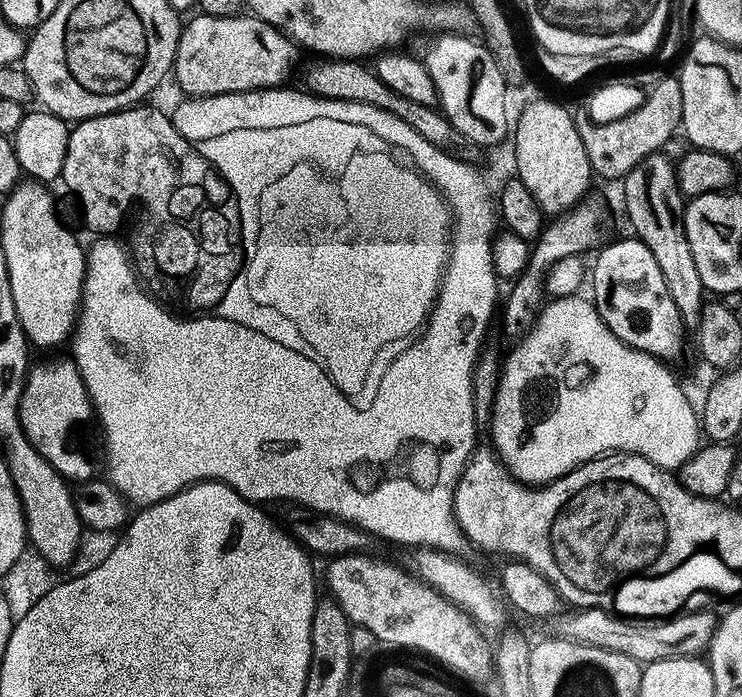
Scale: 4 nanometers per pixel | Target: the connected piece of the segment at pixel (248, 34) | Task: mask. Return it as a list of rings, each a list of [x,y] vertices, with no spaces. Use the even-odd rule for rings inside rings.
[[[196,14],[180,32],[173,77],[187,97],[255,92],[285,85],[298,60],[299,47],[272,24],[251,14],[205,16]]]

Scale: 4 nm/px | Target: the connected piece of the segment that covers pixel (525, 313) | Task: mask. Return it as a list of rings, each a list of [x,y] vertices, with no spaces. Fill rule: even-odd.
[[[594,196],[585,197],[576,204],[568,213],[561,217],[555,217],[550,223],[547,223],[540,235],[536,238],[533,248],[529,253],[526,266],[520,272],[520,275],[511,283],[511,288],[506,302],[502,304],[500,315],[502,314],[502,326],[506,335],[512,340],[519,339],[536,321],[546,300],[545,278],[548,274],[548,268],[559,258],[583,255],[587,253],[590,241],[597,234],[597,227],[602,222],[602,216],[606,214],[604,202]]]

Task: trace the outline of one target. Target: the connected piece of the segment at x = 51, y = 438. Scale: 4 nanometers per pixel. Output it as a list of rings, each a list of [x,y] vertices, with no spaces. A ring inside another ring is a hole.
[[[65,356],[65,358],[46,360],[40,364],[33,363],[29,367],[23,394],[20,395],[19,416],[23,432],[30,439],[31,444],[66,480],[81,482],[95,475],[92,454],[86,442],[85,432],[88,422],[92,422],[94,418],[92,402],[74,360]]]

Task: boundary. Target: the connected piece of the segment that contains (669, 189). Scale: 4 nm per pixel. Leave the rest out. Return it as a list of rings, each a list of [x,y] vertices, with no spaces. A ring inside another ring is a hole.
[[[658,151],[642,158],[642,162],[624,176],[624,216],[636,231],[633,232],[635,239],[641,240],[646,250],[654,254],[654,262],[658,262],[658,270],[662,270],[662,278],[666,278],[666,290],[670,290],[670,298],[674,298],[674,306],[678,306],[680,321],[685,329],[695,330],[702,306],[706,303],[706,289],[702,278],[698,278],[698,266],[694,254],[690,254],[690,242],[686,242],[686,198],[680,193],[676,181],[676,165],[664,155],[663,151]]]

